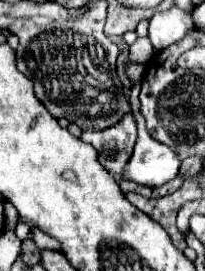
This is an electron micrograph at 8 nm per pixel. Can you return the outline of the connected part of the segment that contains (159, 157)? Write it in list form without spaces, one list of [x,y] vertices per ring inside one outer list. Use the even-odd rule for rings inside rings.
[[[141,80],[136,81],[130,92],[129,102],[137,122],[137,144],[129,160],[129,166],[125,166],[123,178],[135,180],[145,186],[159,186],[159,184],[167,184],[177,176],[181,160],[169,146],[153,140],[147,134],[145,119],[139,110],[141,85]]]

